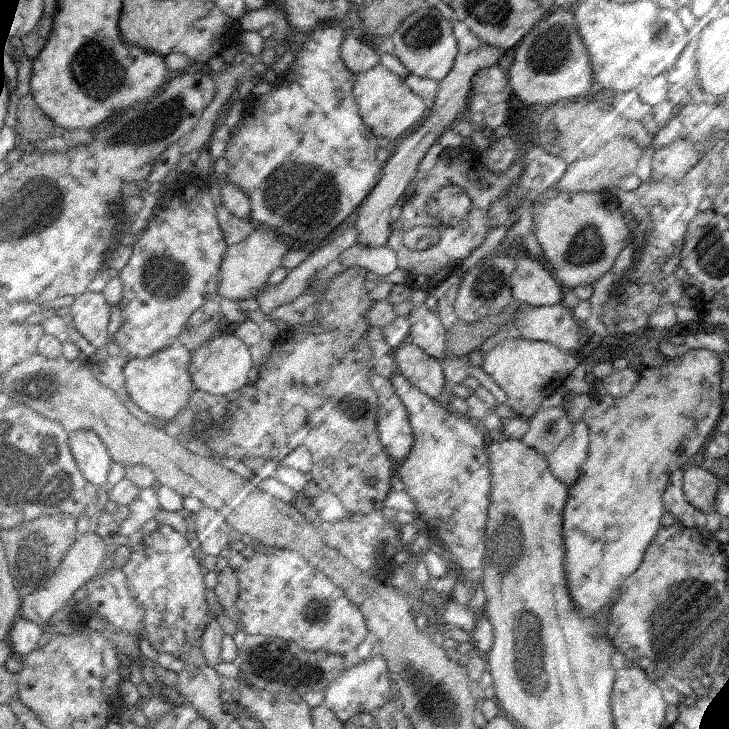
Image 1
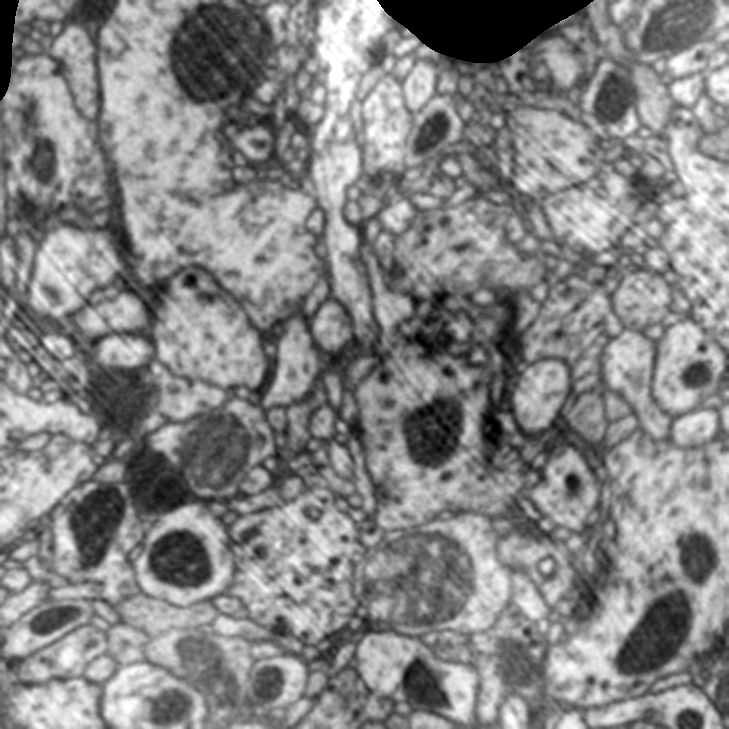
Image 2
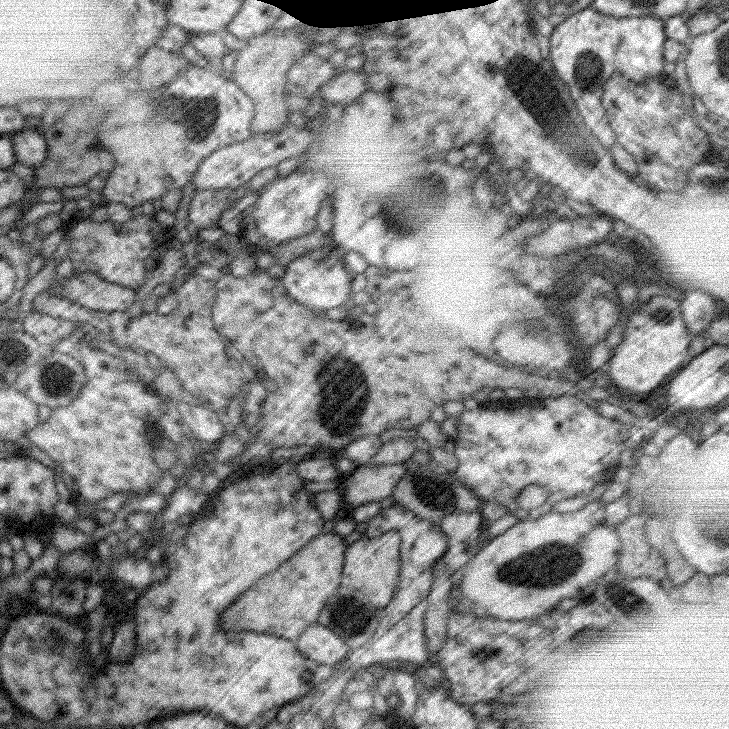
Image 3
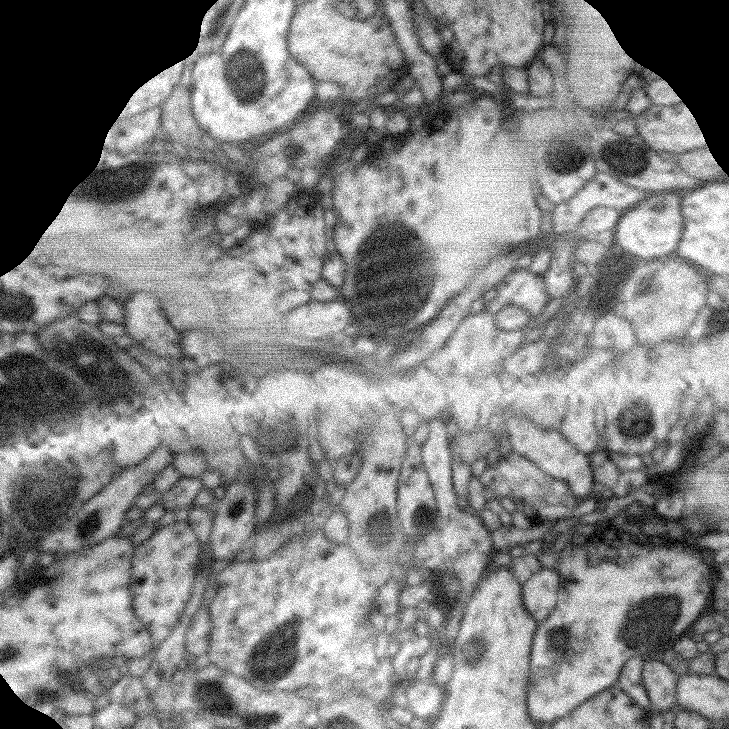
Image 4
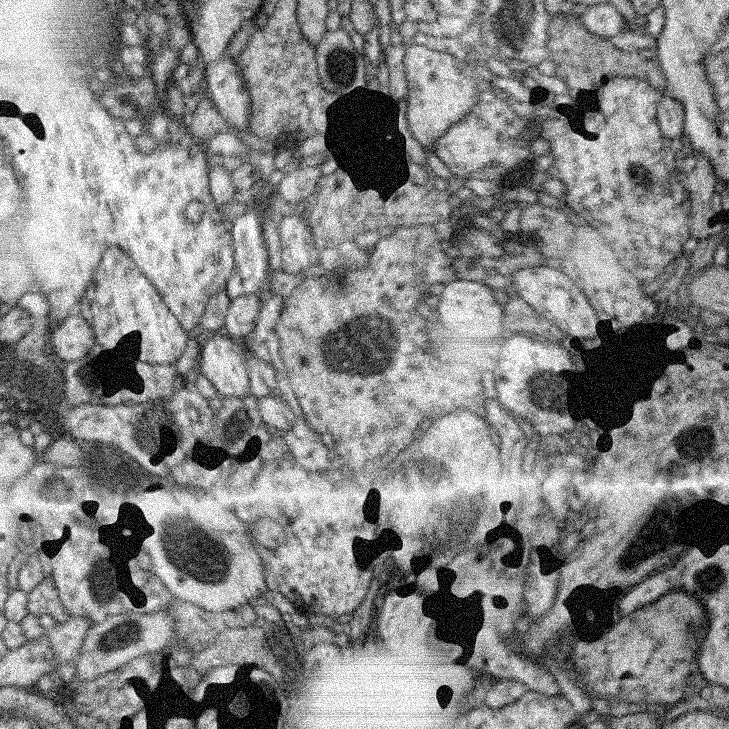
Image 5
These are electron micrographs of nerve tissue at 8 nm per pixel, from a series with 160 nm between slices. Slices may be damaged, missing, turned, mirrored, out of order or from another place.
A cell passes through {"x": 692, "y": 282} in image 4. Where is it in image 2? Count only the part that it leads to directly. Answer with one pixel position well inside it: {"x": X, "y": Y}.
{"x": 147, "y": 613}

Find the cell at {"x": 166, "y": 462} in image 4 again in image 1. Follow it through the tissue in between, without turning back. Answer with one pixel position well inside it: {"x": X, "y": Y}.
{"x": 77, "y": 566}

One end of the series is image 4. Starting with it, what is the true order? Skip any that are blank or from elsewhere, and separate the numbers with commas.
4, 1, 3, 5, 2

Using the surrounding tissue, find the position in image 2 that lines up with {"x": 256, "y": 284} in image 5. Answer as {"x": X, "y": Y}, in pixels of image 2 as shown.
{"x": 351, "y": 307}

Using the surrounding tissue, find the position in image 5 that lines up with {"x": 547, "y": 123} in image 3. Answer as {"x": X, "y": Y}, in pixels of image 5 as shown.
{"x": 646, "y": 525}

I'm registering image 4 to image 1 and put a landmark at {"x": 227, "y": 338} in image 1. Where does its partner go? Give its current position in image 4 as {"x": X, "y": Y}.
{"x": 293, "y": 372}

